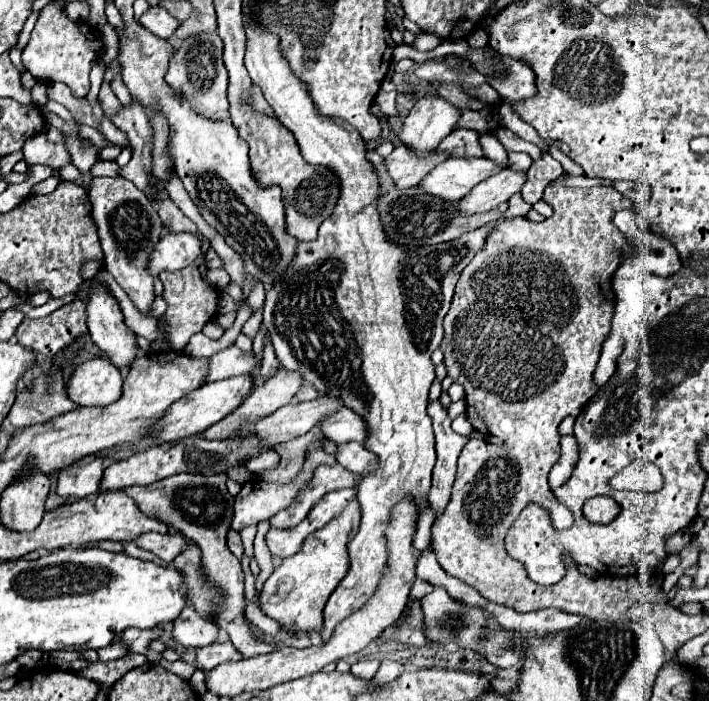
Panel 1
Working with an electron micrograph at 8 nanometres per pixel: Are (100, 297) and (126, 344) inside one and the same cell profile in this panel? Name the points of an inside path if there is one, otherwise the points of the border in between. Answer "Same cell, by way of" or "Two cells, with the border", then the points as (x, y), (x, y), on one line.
Same cell, by way of (112, 330)

